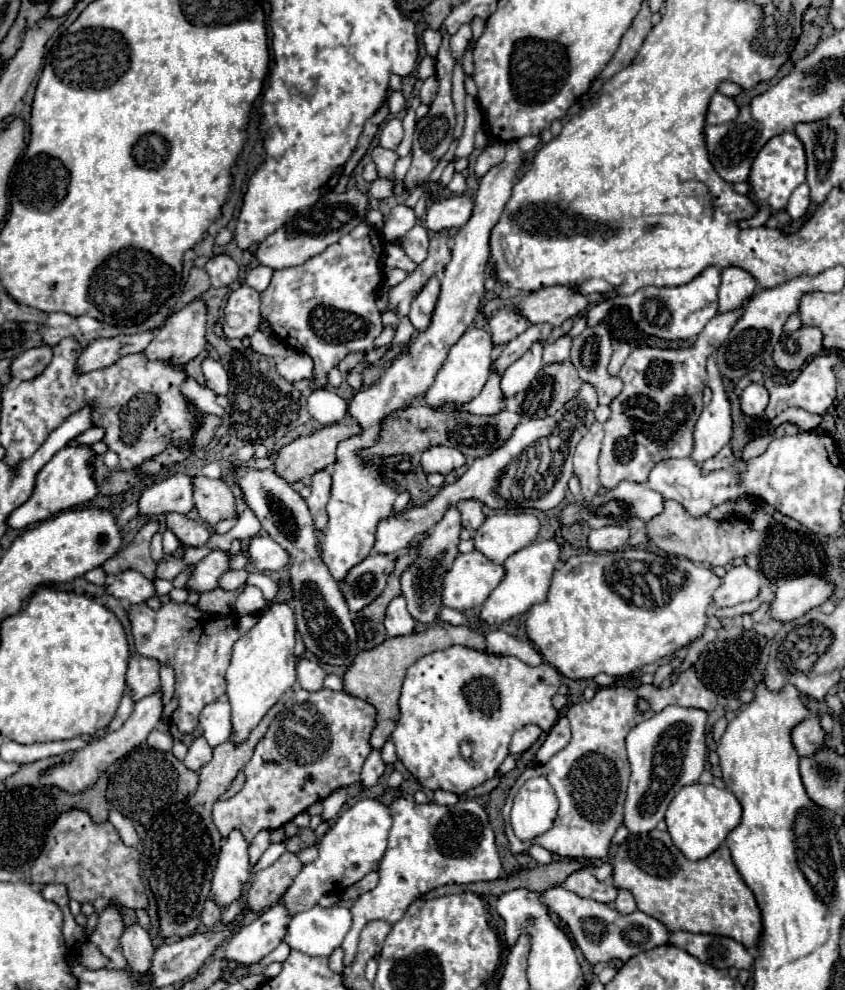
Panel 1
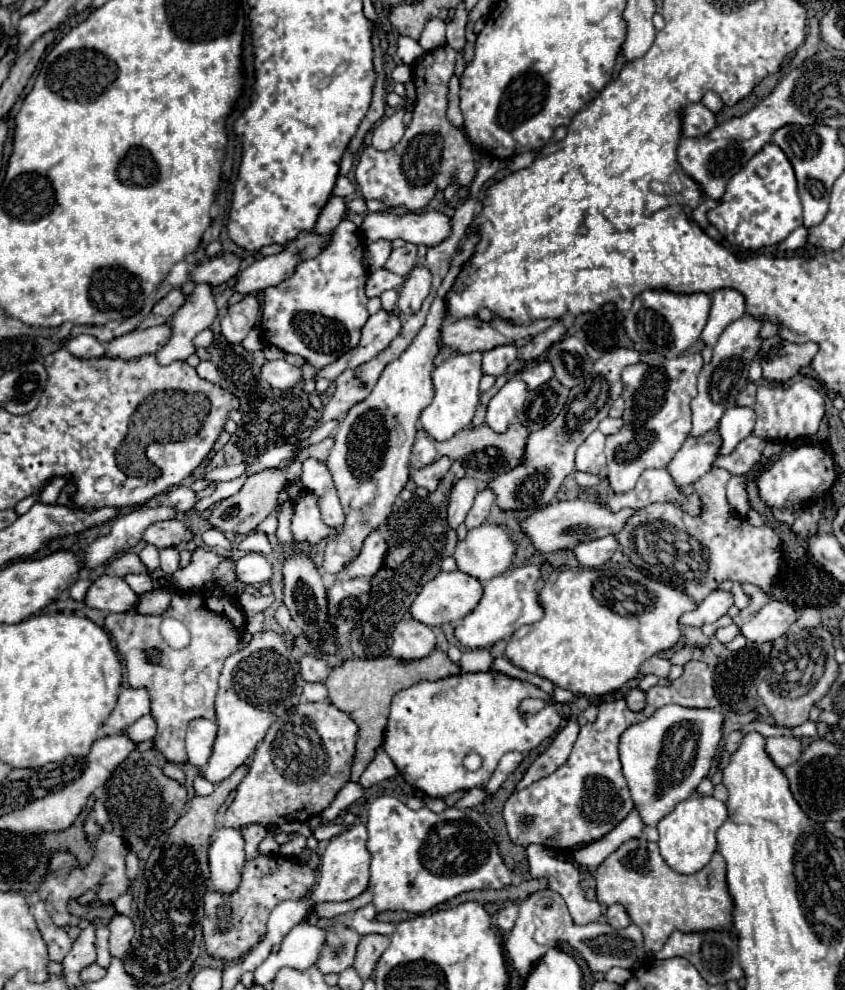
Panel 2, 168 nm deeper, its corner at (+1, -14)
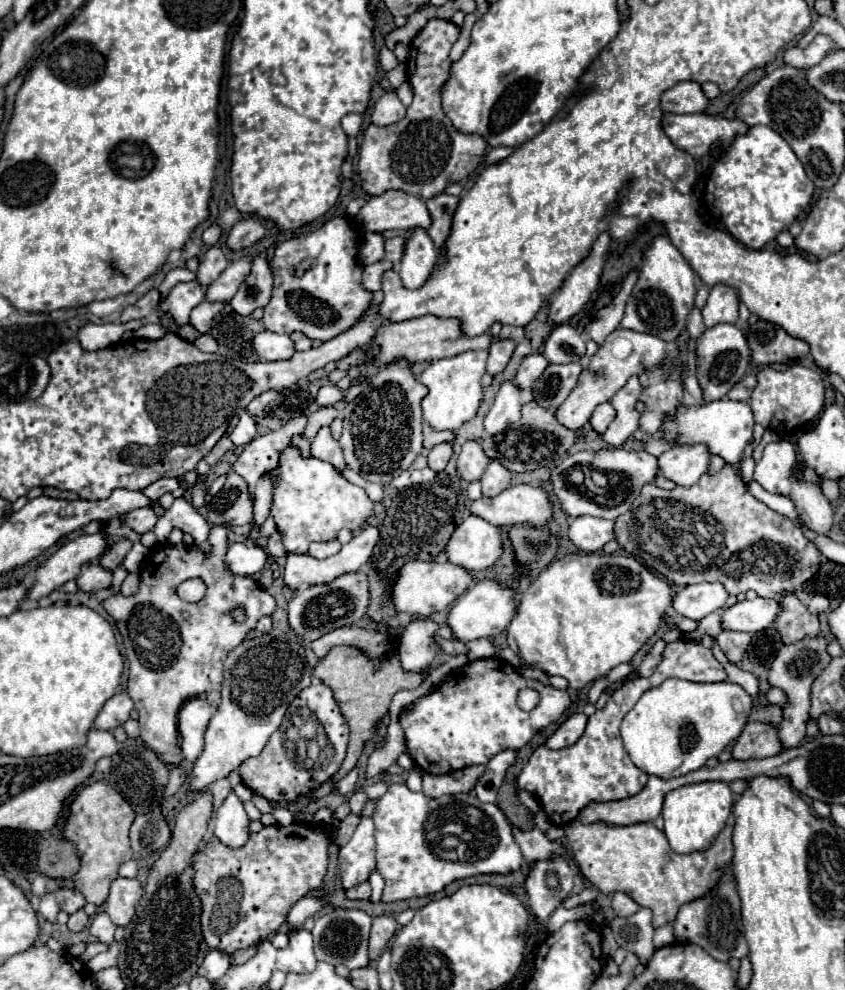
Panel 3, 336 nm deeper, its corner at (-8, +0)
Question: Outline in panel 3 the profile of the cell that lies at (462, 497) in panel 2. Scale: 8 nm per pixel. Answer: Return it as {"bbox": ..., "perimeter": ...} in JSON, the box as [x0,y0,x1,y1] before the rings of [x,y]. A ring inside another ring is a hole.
{"bbox":[457,438,489,482],"perimeter":[[[483,438],[467,440],[461,448],[459,458],[457,458],[457,470],[465,482],[479,480],[485,472],[485,464],[489,462],[489,458],[485,456],[485,452],[481,448],[481,440]]]}

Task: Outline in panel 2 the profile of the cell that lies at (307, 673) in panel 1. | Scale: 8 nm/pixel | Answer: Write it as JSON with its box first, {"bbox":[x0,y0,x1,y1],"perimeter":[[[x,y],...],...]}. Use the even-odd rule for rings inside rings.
{"bbox":[300,656,328,682],"perimeter":[[[304,656],[300,660],[300,674],[306,682],[324,682],[324,678],[328,678],[328,666],[322,658],[314,658],[314,656]]]}

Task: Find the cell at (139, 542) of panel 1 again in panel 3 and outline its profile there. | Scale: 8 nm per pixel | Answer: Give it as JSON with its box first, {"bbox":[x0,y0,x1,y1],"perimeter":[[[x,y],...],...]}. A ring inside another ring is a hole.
{"bbox":[99,538,133,572],"perimeter":[[[123,538],[123,540],[111,544],[111,546],[101,554],[99,566],[113,572],[113,570],[123,562],[123,558],[125,558],[125,554],[131,550],[131,546],[133,546],[133,542],[131,542],[129,538]]]}

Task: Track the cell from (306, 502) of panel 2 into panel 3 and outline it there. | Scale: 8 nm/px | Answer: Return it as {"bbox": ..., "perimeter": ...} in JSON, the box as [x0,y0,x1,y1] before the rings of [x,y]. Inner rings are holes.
{"bbox":[265,446,373,554],"perimeter":[[[287,446],[279,454],[279,464],[265,472],[265,476],[277,476],[273,486],[271,516],[283,536],[287,552],[305,554],[311,542],[335,540],[341,528],[359,530],[373,514],[373,502],[363,488],[347,482],[329,462],[303,456],[295,446]]]}

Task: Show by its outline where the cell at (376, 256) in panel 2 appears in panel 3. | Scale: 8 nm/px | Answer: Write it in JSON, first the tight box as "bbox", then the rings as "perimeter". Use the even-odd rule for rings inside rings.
{"bbox":[357,232,385,266],"perimeter":[[[367,232],[363,234],[363,244],[359,248],[359,254],[357,254],[357,260],[361,266],[369,266],[369,264],[375,264],[383,258],[385,250],[383,250],[383,242],[385,238],[377,232]]]}

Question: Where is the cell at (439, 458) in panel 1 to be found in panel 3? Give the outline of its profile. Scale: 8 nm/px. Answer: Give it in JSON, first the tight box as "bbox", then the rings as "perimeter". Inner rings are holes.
{"bbox":[427,444,453,472],"perimeter":[[[437,444],[435,448],[429,450],[427,466],[431,470],[435,470],[435,472],[443,472],[445,466],[447,466],[447,462],[449,462],[449,458],[451,458],[451,454],[453,454],[451,444]]]}

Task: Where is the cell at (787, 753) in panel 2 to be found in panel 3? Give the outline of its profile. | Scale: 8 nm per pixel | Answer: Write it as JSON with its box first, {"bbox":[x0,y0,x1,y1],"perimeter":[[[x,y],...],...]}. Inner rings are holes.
{"bbox":[733,722,781,760],"perimeter":[[[747,722],[741,736],[733,746],[735,760],[751,760],[751,758],[767,758],[779,754],[781,742],[777,738],[777,728],[763,722]]]}

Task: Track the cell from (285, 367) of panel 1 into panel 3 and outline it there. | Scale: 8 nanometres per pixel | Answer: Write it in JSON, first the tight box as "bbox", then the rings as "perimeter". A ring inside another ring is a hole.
{"bbox":[253,330,295,360],"perimeter":[[[263,330],[253,336],[253,350],[261,360],[287,360],[295,354],[295,346],[287,334],[275,334]]]}

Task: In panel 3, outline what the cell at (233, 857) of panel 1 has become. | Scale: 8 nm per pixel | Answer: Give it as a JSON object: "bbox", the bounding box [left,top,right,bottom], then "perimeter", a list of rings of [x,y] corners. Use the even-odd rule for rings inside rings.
{"bbox":[213,792,249,848],"perimeter":[[[231,792],[217,810],[213,834],[231,848],[239,848],[249,840],[249,816],[235,792]]]}

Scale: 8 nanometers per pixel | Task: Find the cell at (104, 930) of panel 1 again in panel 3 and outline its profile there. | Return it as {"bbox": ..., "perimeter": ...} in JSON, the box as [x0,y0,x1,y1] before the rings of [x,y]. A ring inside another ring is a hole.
{"bbox":[89,910,115,944],"perimeter":[[[99,910],[99,912],[93,916],[91,924],[89,924],[89,932],[91,932],[91,936],[97,938],[99,942],[111,944],[111,942],[113,942],[115,924],[109,920],[109,916],[107,916],[105,910]]]}

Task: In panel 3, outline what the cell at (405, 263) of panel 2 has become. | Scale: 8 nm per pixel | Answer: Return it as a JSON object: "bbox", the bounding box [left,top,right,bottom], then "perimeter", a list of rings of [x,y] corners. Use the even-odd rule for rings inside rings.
{"bbox":[385,238,405,264],"perimeter":[[[387,238],[385,240],[385,260],[399,264],[401,256],[403,256],[403,248],[405,248],[405,240],[403,238]]]}

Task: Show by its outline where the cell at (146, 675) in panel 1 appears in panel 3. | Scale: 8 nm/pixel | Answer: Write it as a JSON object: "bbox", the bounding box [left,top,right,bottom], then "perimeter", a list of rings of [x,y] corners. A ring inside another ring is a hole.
{"bbox":[93,690,133,730],"perimeter":[[[119,690],[113,698],[109,698],[105,702],[105,706],[97,714],[93,726],[97,730],[113,730],[117,726],[123,726],[129,718],[131,710],[133,710],[133,700],[123,690]]]}

